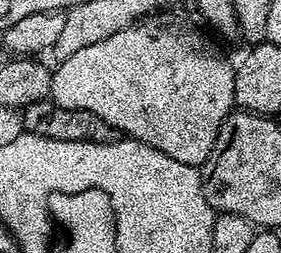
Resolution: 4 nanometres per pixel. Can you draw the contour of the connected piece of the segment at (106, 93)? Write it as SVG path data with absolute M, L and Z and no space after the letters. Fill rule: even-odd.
M165 16L142 18L141 21L134 22L132 26L123 28L123 32L115 32L115 36L107 36L107 40L99 40L99 44L91 44L87 48L82 48L80 52L75 52L75 56L67 56L67 60L57 62L53 70L49 98L54 106L86 109L87 112L93 112L95 116L101 117L107 125L120 131L122 135L171 156L171 160L179 160L179 164L200 168L205 165L207 156L211 156L211 148L215 144L215 136L219 132L223 120L234 109L235 66L232 61L229 63L195 27L188 26L185 22L176 22L173 18L161 17Z

